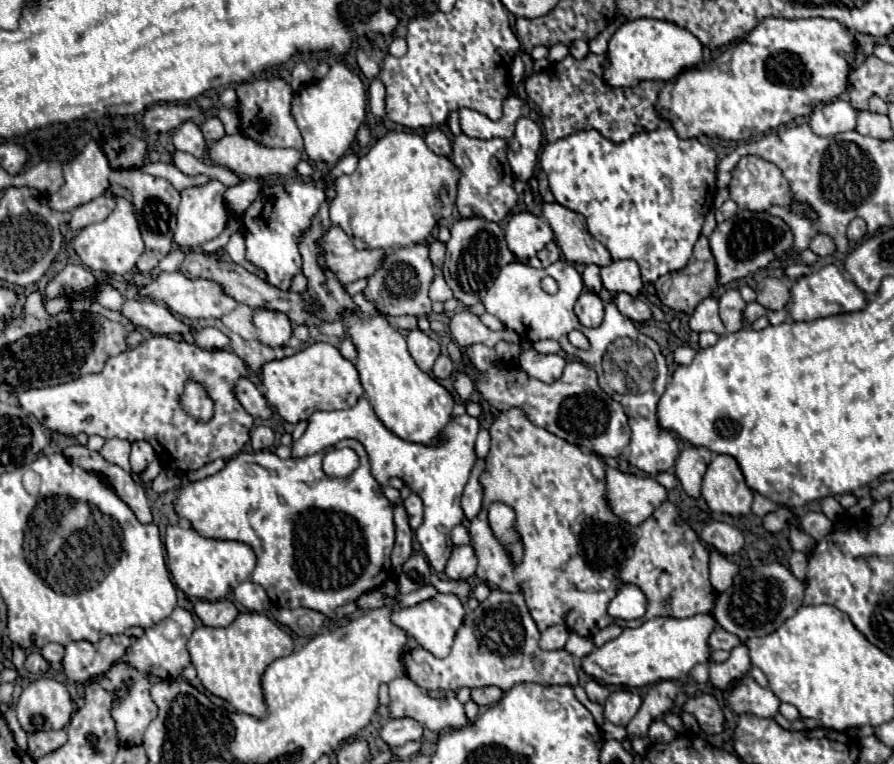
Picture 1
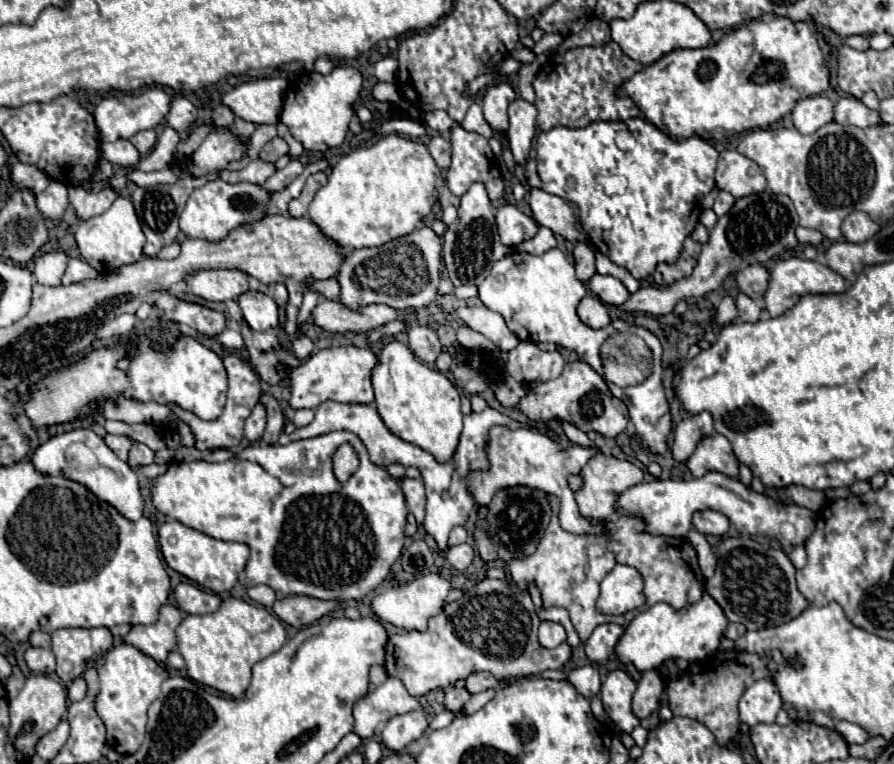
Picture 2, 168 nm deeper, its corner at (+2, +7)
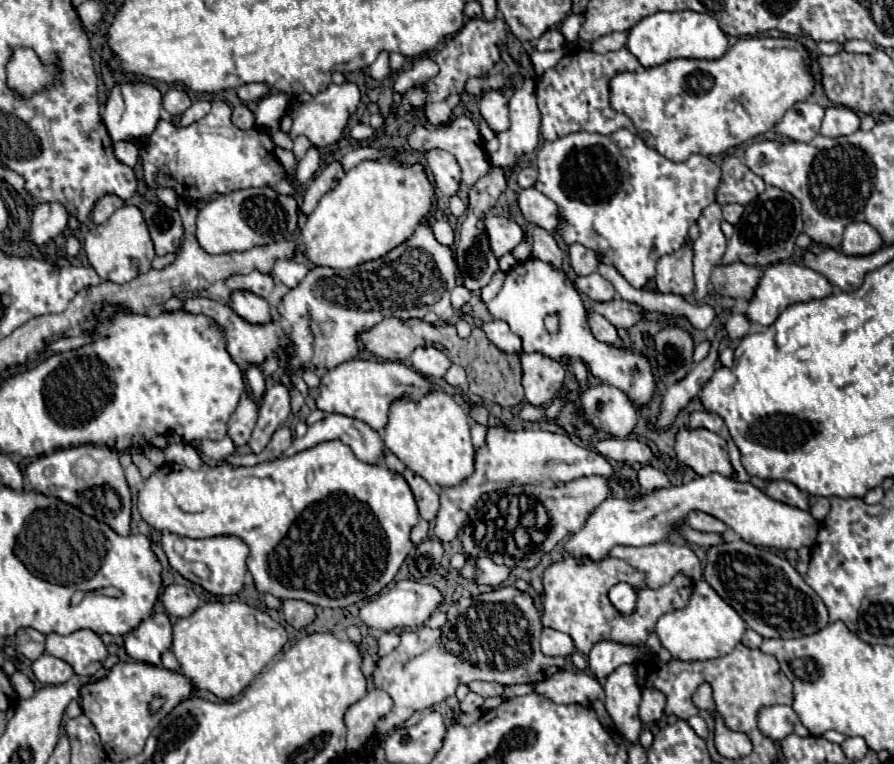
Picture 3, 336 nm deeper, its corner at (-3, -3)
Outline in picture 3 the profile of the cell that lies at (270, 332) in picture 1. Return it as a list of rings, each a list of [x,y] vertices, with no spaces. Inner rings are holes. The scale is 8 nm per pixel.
[[[233,291],[231,309],[249,323],[269,323],[271,321],[271,309],[267,301],[259,295],[253,295],[251,291]]]

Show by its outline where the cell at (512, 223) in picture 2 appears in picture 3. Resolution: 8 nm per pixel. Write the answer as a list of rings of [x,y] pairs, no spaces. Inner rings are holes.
[[[489,213],[489,215],[485,215],[483,225],[485,225],[489,247],[497,257],[511,253],[525,239],[521,227],[511,219],[497,217],[497,215]]]

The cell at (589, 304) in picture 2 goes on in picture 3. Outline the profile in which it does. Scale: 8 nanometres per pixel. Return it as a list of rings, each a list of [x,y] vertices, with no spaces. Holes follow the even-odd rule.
[[[589,313],[589,329],[591,329],[591,333],[595,335],[595,339],[599,339],[599,341],[603,341],[603,343],[613,345],[613,343],[619,339],[617,329],[615,329],[603,315]]]

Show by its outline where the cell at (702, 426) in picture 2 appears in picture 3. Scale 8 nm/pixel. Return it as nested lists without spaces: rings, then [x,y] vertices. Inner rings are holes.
[[[701,409],[701,411],[693,411],[693,413],[691,413],[689,425],[691,425],[691,427],[705,427],[705,429],[709,429],[709,431],[719,433],[721,427],[723,427],[723,419],[721,419],[719,415],[715,415],[715,413],[709,413],[709,411]]]

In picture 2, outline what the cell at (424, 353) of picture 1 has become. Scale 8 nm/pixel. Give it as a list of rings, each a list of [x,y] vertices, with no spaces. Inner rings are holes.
[[[418,323],[410,325],[408,339],[410,339],[412,353],[424,363],[432,365],[436,361],[436,357],[440,355],[440,351],[442,351],[442,343],[440,343],[436,331],[432,331],[424,325],[418,325]]]

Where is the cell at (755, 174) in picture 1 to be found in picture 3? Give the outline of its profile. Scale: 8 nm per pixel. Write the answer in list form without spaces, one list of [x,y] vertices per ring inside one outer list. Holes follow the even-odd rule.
[[[729,155],[723,159],[721,183],[719,183],[717,193],[715,193],[715,201],[719,205],[727,205],[727,203],[747,205],[763,189],[765,189],[763,179],[757,177],[753,171],[749,171],[739,159],[729,157]],[[723,187],[725,187],[725,195],[729,195],[727,199],[723,199]]]

